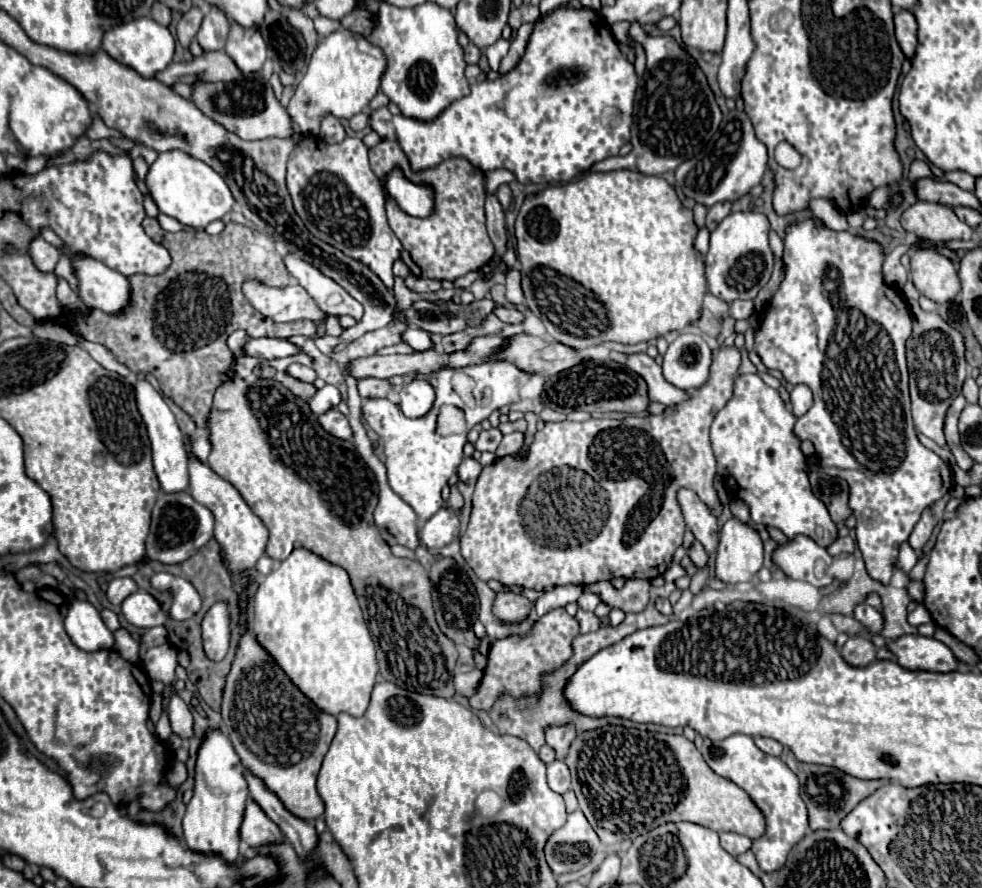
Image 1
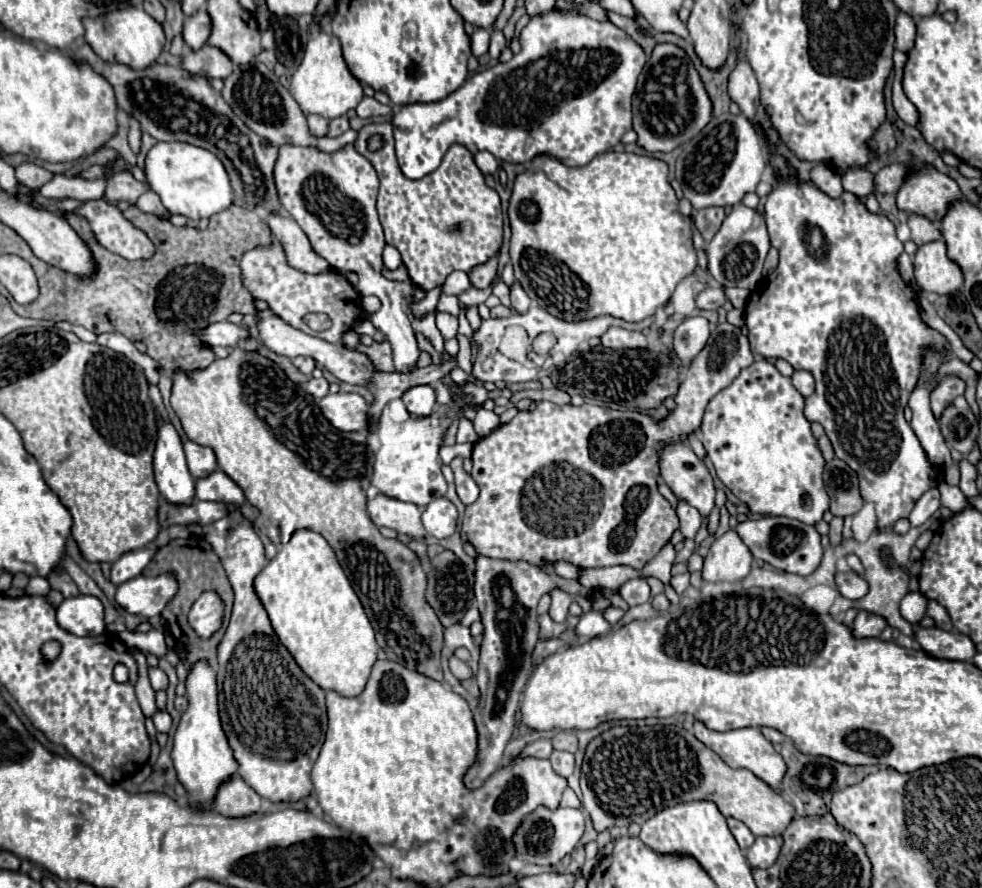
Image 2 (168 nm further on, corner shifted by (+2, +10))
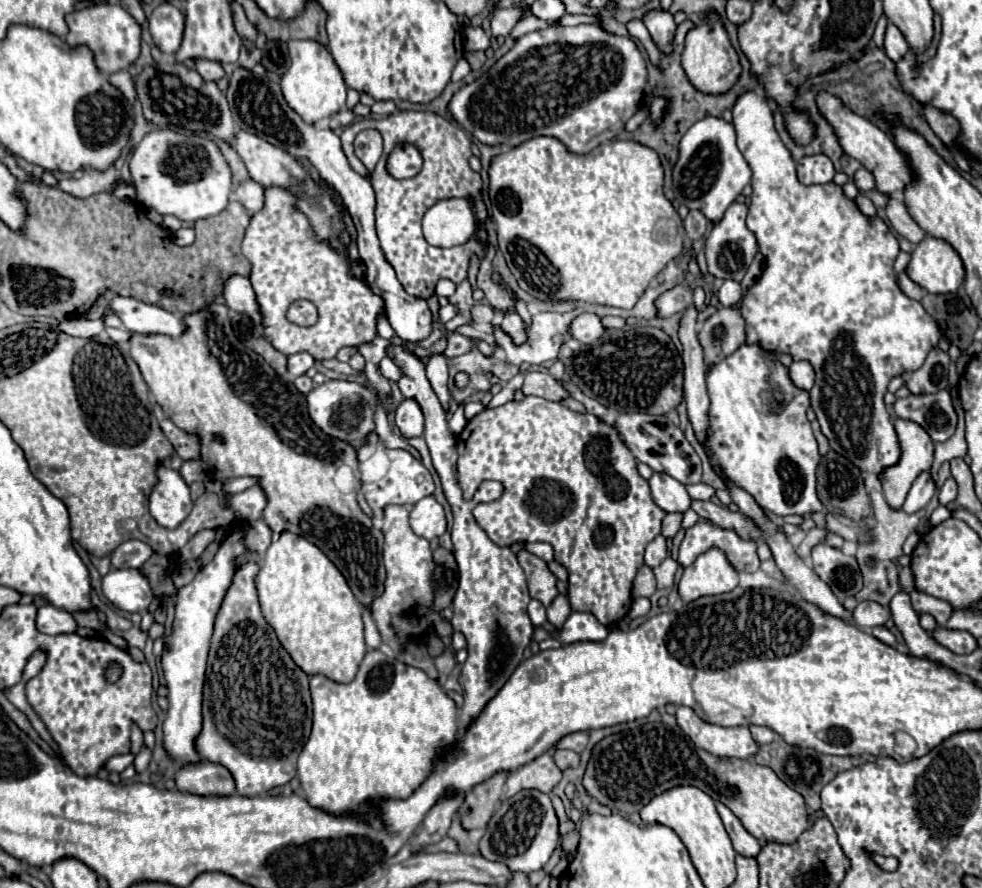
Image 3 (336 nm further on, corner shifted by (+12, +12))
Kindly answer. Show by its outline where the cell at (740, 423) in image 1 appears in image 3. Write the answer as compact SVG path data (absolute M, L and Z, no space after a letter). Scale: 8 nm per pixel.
M741 344L733 354L717 362L707 374L707 388L711 398L709 420L711 436L707 440L711 450L711 464L717 472L725 472L727 478L747 490L763 510L777 516L819 512L823 506L815 492L815 468L821 460L817 452L817 440L811 432L811 424L805 416L809 392L795 388L789 378L789 368L779 362L775 352L767 352L759 344Z

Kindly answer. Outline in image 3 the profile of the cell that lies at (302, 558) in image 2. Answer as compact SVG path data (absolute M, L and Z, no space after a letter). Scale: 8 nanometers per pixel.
M283 532L261 560L257 592L265 620L273 626L279 642L305 674L323 674L341 684L355 678L367 652L361 604L355 600L343 574L315 544L303 536Z

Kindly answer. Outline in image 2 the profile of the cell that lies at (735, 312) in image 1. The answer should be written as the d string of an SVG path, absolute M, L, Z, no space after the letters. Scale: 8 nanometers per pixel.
M705 288L697 296L697 308L701 310L717 310L727 302L727 296L721 288Z

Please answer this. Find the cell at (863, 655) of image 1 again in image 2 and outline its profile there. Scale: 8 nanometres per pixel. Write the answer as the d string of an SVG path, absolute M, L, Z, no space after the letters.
M859 612L855 622L853 622L853 636L855 638L879 638L887 622L881 616L869 614L869 612Z

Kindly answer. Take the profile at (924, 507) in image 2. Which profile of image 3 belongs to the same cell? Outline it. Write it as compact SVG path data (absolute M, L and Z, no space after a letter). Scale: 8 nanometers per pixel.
M929 470L921 472L915 478L915 482L913 482L913 486L911 486L909 494L907 494L903 510L909 512L909 514L923 510L929 504L929 500L933 498L933 494L935 494L935 482L931 478L931 472Z

